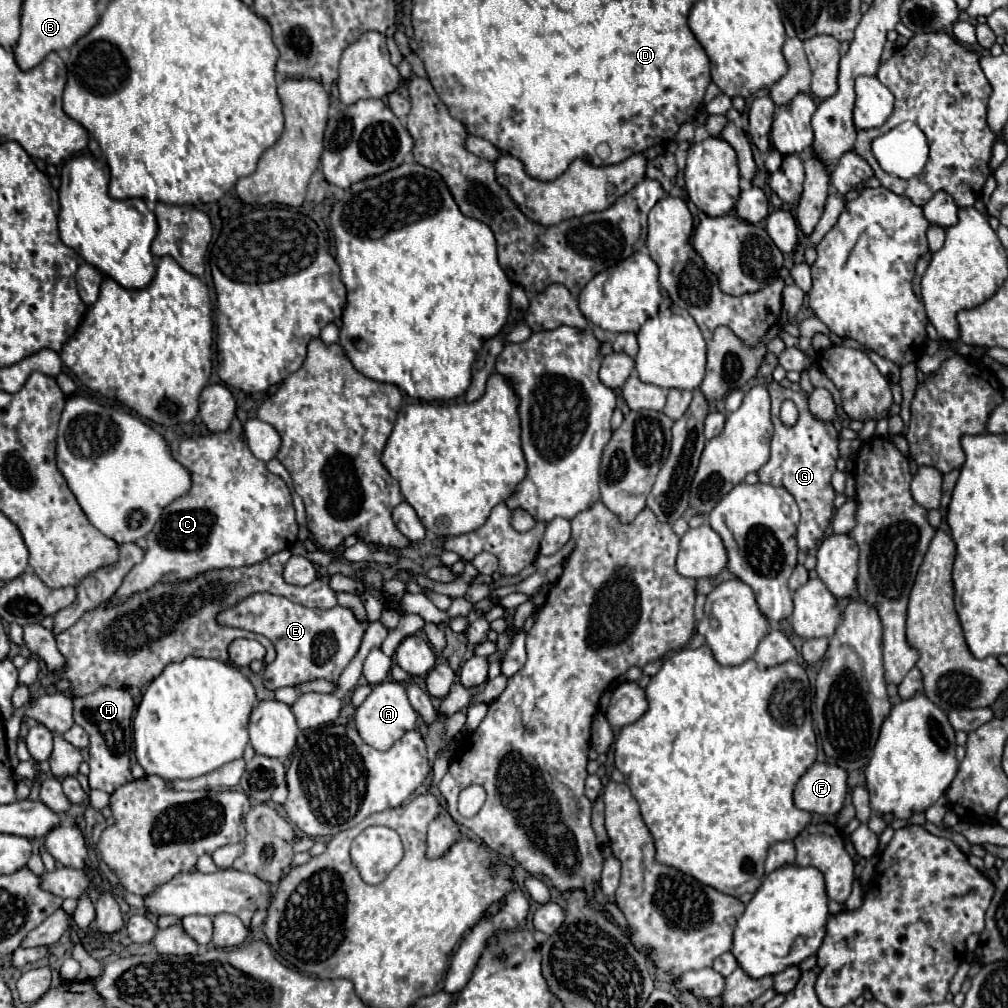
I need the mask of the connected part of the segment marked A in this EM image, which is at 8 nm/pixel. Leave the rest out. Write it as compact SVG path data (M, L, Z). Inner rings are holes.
M394 680L376 684L372 688L372 694L364 700L364 704L360 708L356 708L356 728L362 736L362 740L378 750L388 750L398 738L402 738L402 734L406 734L408 730L414 730L416 720L418 720L418 714L410 706L404 684L394 682Z

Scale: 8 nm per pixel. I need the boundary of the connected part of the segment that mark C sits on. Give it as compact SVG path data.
M238 418L232 420L226 432L200 436L184 440L176 452L176 460L188 468L192 476L192 488L186 496L174 500L156 522L154 530L146 536L148 550L144 560L130 570L124 578L118 592L112 596L112 602L128 598L134 590L148 590L154 582L174 582L194 578L212 568L240 568L266 560L268 556L290 548L298 538L298 524L294 518L294 506L290 490L280 476L268 472L266 464L258 460L244 442L244 430Z

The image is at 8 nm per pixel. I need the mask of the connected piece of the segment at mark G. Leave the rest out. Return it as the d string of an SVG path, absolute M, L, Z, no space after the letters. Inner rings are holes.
M778 382L768 384L770 396L772 396L772 424L774 424L774 438L772 438L772 456L770 460L758 470L758 478L764 484L772 484L772 486L782 486L786 488L794 498L796 504L800 508L802 520L798 524L798 548L802 552L814 550L820 540L824 538L832 514L834 514L834 488L830 484L832 474L836 472L836 460L838 460L838 432L832 426L832 422L820 422L818 418L814 418L808 410L808 398L804 396L804 392L794 392L788 388L782 388ZM784 400L792 400L794 404L798 404L798 412L800 418L798 422L788 428L780 422L778 412L780 412L780 404Z

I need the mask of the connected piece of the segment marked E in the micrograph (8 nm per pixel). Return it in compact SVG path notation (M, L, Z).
M252 594L234 606L234 610L222 612L218 622L224 626L248 626L250 632L262 634L274 644L276 662L264 668L264 686L272 692L284 686L298 686L318 678L336 682L342 670L356 656L368 626L368 622L358 622L348 608L306 608L274 594Z

